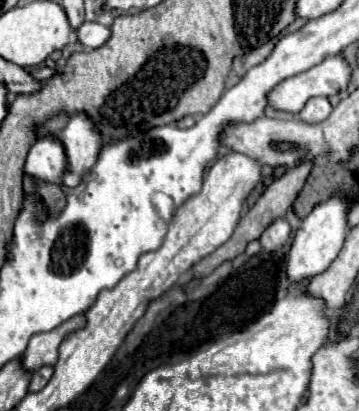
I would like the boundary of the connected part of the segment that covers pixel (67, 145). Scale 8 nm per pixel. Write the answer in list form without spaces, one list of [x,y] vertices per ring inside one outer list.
[[[72,115],[68,125],[58,133],[68,159],[68,169],[62,175],[64,187],[78,187],[88,169],[96,163],[100,151],[100,133],[88,123],[86,115]]]

